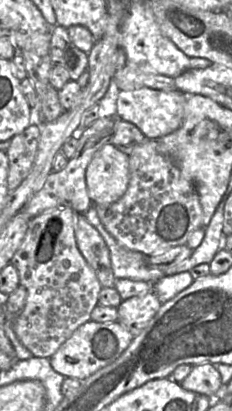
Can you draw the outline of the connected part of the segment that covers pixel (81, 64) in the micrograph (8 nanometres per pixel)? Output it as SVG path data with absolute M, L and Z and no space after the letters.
M61 25L52 28L49 54L53 67L65 68L71 80L77 81L88 68L88 53L76 47L69 36L68 29Z

